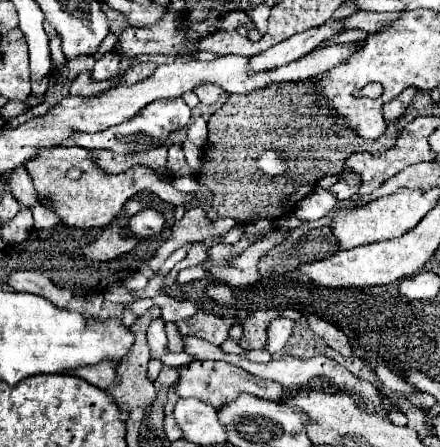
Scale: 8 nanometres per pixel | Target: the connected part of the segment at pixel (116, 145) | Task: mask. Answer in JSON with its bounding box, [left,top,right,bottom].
[70,98,190,154]

